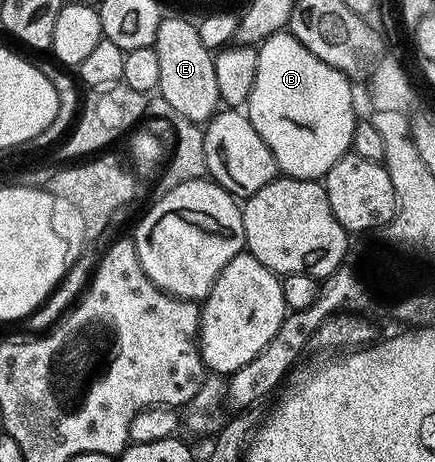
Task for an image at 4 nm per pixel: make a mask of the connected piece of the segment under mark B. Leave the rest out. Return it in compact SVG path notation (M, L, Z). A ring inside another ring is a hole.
M281 31L273 34L257 46L257 51L256 83L252 83L250 97L246 100L244 106L246 116L249 117L252 127L256 127L256 131L260 131L260 139L264 139L264 143L268 143L272 155L276 155L276 163L278 164L279 170L285 176L299 177L305 181L325 178L327 171L332 167L332 163L336 163L336 159L340 159L344 154L351 152L354 144L356 114L354 114L354 93L350 90L352 81L339 70L333 69L328 63L321 62L316 55L308 51L307 47L302 46L289 31Z

